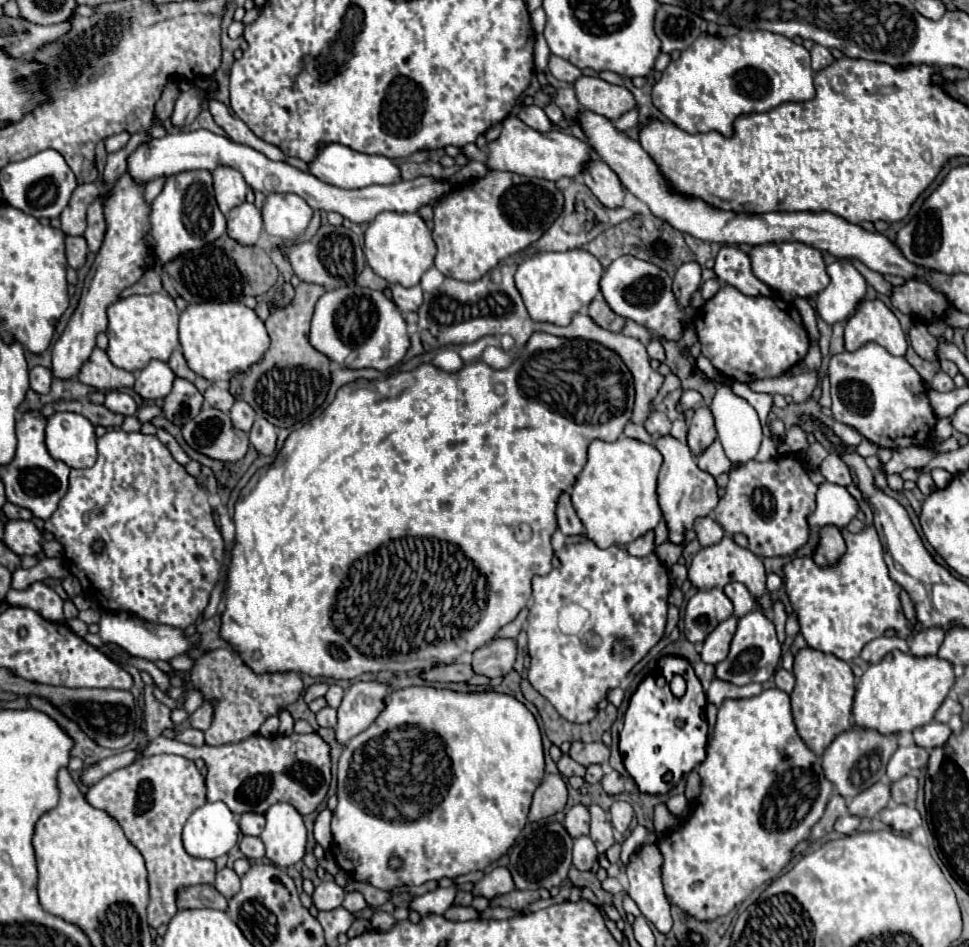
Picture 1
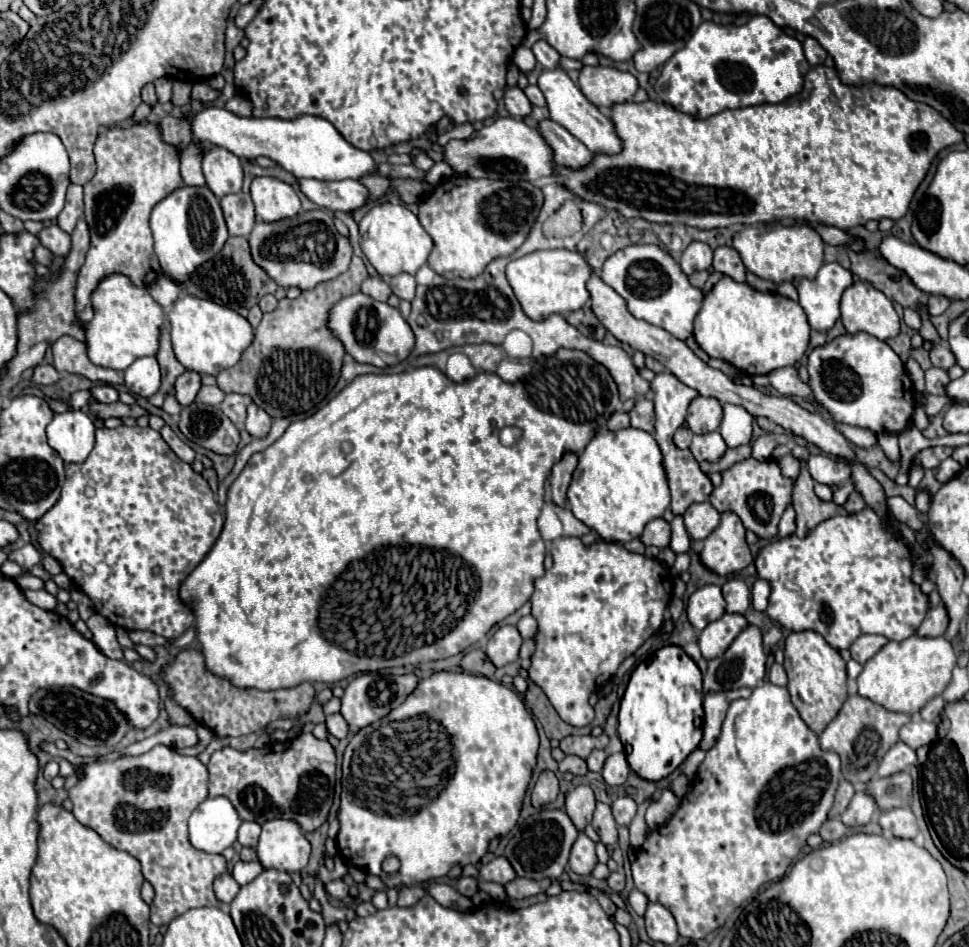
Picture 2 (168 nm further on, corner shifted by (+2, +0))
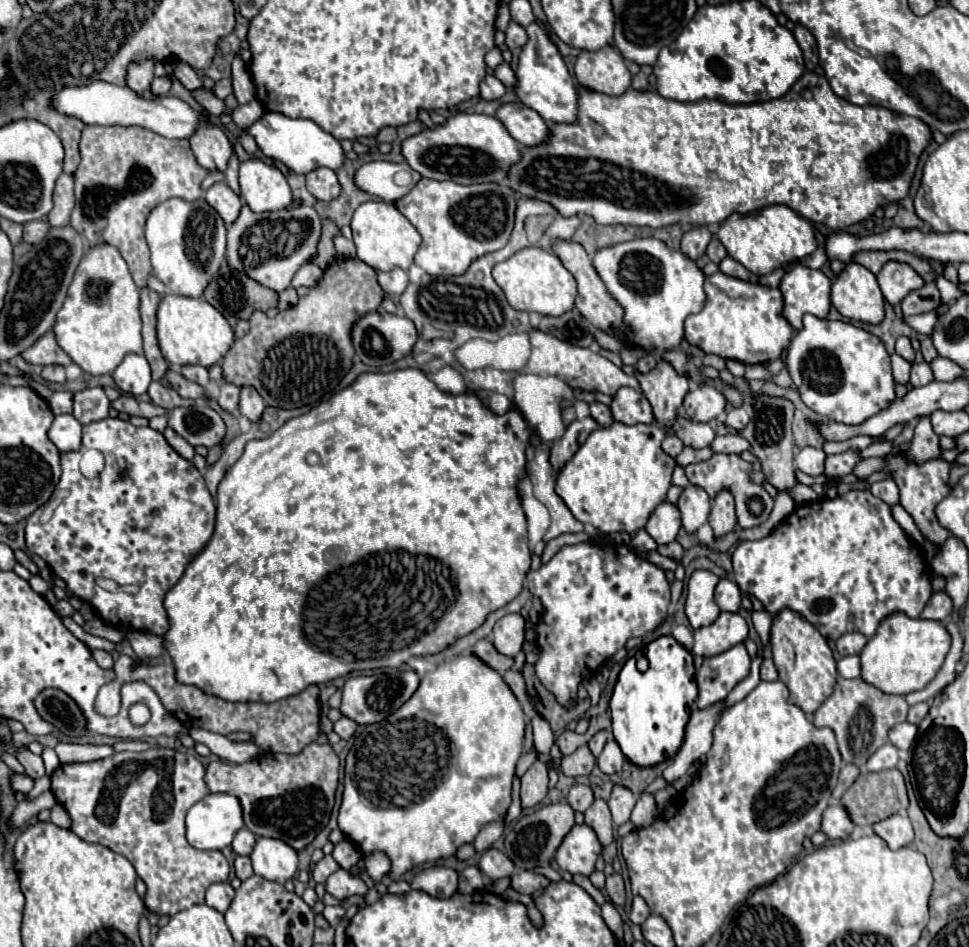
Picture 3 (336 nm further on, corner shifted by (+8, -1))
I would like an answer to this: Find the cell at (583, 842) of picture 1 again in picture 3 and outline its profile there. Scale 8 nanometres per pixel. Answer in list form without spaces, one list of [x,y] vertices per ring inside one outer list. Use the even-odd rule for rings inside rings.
[[[574,824],[558,846],[554,858],[562,870],[590,876],[600,852],[602,844],[598,842],[596,832],[588,824]]]

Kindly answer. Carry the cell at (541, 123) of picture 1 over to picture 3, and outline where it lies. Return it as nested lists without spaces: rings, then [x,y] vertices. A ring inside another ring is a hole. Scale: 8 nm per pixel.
[[[486,74],[484,80],[480,82],[480,96],[484,100],[498,100],[500,96],[504,96],[504,92],[506,92],[504,84],[492,74]]]

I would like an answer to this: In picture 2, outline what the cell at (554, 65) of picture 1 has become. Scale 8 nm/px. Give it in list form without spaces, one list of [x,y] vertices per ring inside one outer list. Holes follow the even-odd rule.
[[[538,41],[538,43],[534,43],[532,51],[534,51],[538,63],[542,63],[544,69],[556,69],[556,67],[560,67],[560,55],[558,55],[558,51],[556,51],[554,47],[550,47],[548,43]]]

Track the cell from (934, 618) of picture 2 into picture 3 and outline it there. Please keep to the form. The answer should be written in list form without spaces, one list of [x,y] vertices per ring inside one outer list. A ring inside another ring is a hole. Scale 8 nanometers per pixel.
[[[940,590],[940,592],[932,594],[932,598],[928,600],[928,604],[920,616],[946,622],[950,618],[950,614],[952,614],[952,598],[944,590]]]

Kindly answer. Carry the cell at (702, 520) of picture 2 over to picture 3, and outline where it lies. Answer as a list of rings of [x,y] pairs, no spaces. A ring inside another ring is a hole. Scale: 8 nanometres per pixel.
[[[688,484],[678,498],[678,508],[682,512],[682,526],[686,532],[696,532],[710,514],[710,496],[694,484]]]

